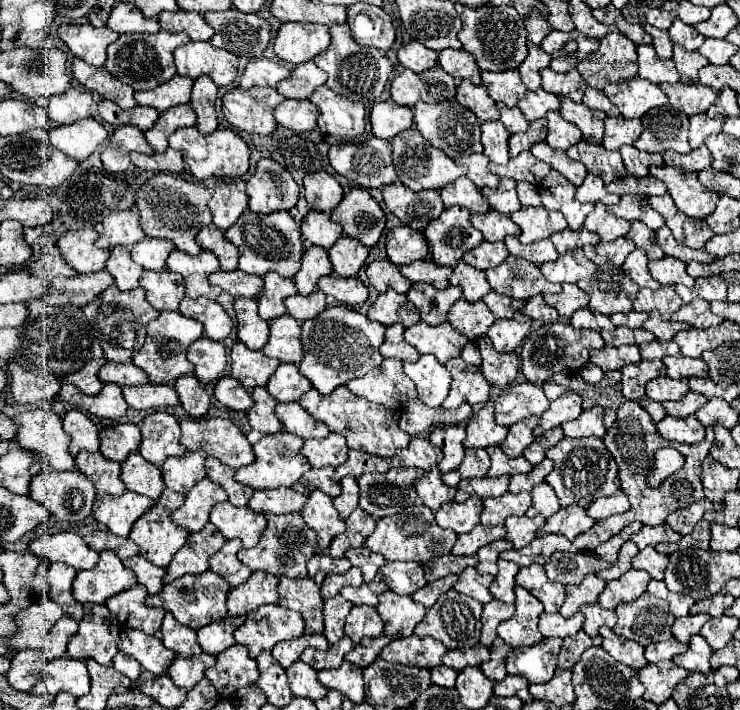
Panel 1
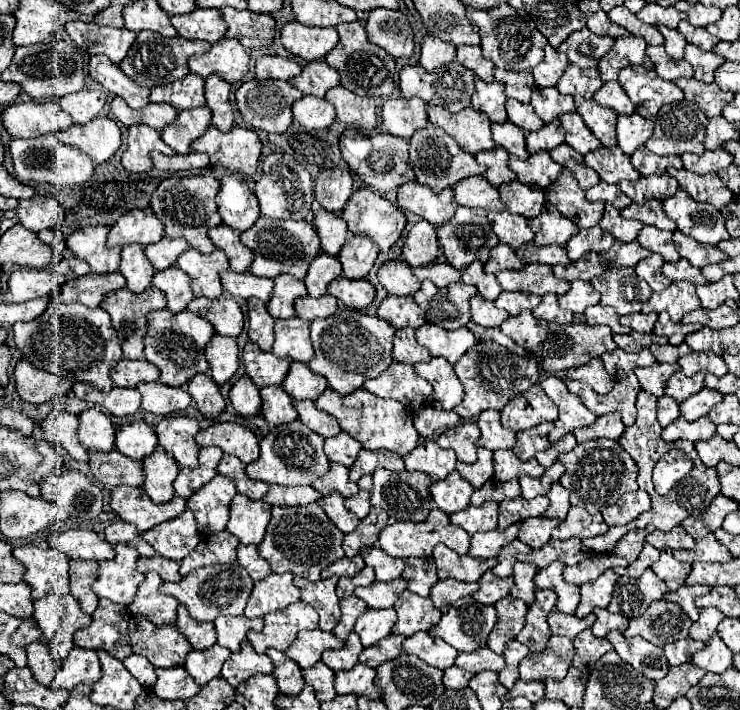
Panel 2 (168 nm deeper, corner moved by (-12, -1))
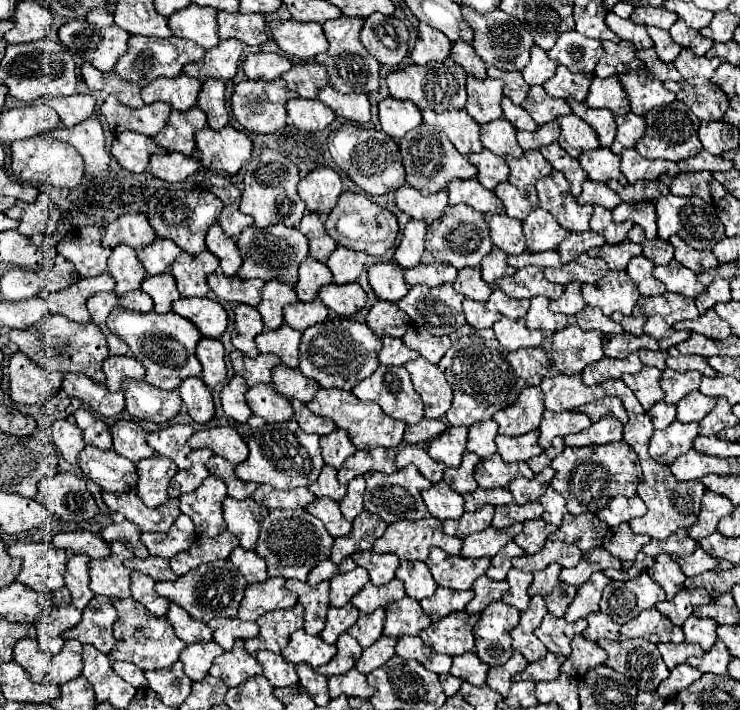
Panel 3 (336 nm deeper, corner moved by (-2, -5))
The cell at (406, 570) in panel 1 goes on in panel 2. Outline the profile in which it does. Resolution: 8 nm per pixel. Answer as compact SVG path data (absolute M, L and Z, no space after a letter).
M432 557L406 559L406 569L402 577L408 581L408 589L420 597L428 597L432 585L438 581L438 573Z

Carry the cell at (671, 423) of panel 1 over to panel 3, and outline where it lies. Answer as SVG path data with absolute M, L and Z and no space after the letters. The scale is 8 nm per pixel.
M678 423L668 425L664 431L654 431L650 439L650 457L654 461L670 465L678 455L692 449L694 439L698 437L698 423Z

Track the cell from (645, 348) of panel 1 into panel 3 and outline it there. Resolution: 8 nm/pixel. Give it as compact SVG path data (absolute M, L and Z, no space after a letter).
M642 349L642 351L638 351L638 355L640 355L644 365L652 365L652 367L658 367L662 371L666 369L666 355L662 351L646 351L646 349Z

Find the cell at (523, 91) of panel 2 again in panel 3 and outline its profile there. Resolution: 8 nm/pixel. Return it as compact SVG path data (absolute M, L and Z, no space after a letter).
M488 67L488 77L498 77L498 79L502 79L504 81L504 95L512 101L512 103L516 103L516 105L520 105L522 101L524 101L524 97L526 97L526 93L528 93L528 85L526 85L526 81L522 79L522 73L506 73L506 71L500 71L500 69L494 69L494 67Z

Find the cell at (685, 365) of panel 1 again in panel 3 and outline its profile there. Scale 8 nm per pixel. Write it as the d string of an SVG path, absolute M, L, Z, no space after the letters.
M700 355L668 357L668 359L666 359L666 365L668 365L670 369L674 369L674 371L680 371L680 373L690 371L690 369L696 369L696 371L700 371L700 373L706 375L706 377L716 377L716 375L718 375L718 373L708 365L708 361L706 361L704 357L700 357Z

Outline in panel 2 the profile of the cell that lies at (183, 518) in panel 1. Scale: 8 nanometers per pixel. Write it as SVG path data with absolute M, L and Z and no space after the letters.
M216 475L212 483L204 485L188 499L188 509L194 513L202 535L220 533L226 529L228 507L236 493L238 491L232 479Z

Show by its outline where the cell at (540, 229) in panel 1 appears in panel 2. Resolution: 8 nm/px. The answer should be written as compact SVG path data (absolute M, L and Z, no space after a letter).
M544 205L542 213L538 217L532 217L528 223L536 233L534 243L540 247L566 245L566 241L578 233L578 227L572 221L568 221L568 217L564 217L552 205Z

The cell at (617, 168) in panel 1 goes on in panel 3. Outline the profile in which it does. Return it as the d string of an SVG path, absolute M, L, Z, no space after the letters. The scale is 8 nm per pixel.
M598 147L594 151L586 151L578 157L582 169L588 173L588 179L590 181L610 181L610 179L616 179L620 183L628 183L626 177L622 175L620 171L620 157L614 155L610 149L606 147Z

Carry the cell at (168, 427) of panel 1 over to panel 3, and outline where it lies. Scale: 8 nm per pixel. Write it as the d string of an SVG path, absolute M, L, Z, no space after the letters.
M172 425L154 433L148 433L148 445L162 457L172 459L178 469L188 469L190 461L188 461L188 453L192 451L186 441L188 437L192 437L194 429L192 425Z

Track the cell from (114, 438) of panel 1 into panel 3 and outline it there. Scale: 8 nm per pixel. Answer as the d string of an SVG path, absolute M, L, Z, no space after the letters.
M116 421L110 429L114 439L114 451L122 457L130 459L132 463L138 463L140 459L152 457L154 449L146 443L146 433L136 421Z

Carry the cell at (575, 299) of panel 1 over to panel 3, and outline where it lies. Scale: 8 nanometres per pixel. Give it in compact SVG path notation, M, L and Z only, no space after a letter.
M572 281L564 287L564 293L560 299L550 301L550 309L554 313L564 313L564 315L576 315L578 311L582 311L586 307L582 293L580 293L580 283Z

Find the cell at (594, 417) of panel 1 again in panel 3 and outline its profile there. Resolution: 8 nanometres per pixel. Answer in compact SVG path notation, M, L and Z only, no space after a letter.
M604 415L600 421L592 423L588 429L564 437L564 443L570 447L584 447L584 445L602 445L622 439L622 423L616 417Z

